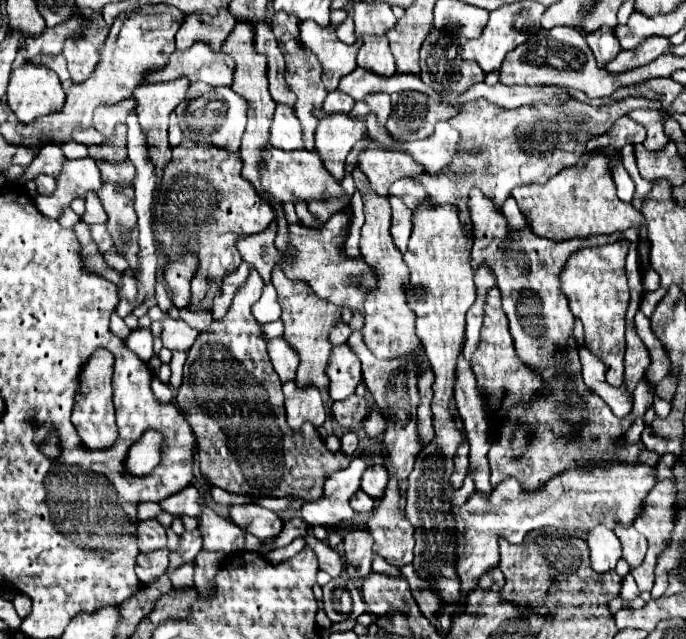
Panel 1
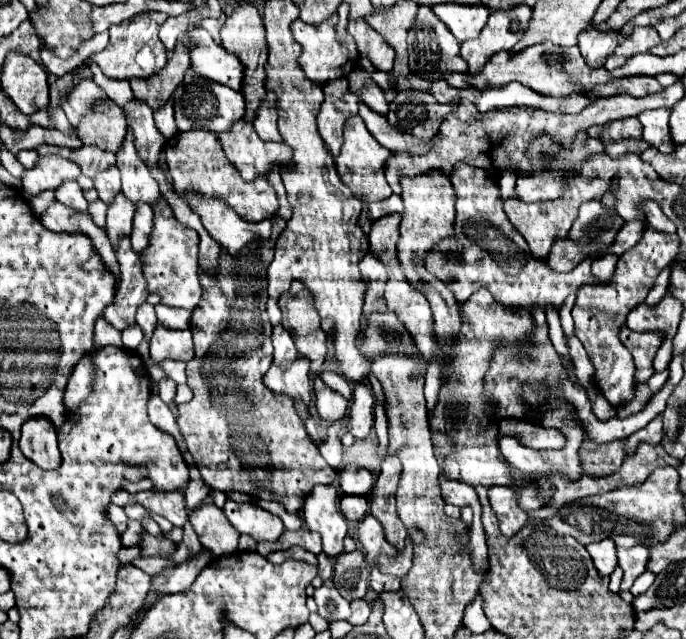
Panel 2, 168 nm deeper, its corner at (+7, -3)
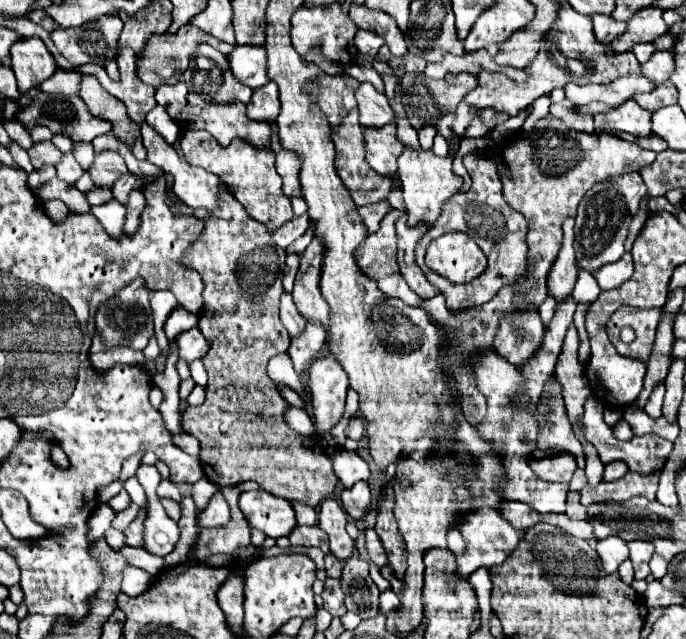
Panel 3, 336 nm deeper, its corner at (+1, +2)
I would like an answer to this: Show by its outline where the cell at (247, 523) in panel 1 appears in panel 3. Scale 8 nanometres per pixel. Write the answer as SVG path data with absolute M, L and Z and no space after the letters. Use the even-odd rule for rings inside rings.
M266 491L240 493L238 505L250 527L266 533L268 537L284 537L296 527L290 501Z

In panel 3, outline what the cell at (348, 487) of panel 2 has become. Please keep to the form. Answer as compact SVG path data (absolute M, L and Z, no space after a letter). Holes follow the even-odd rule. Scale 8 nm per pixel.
M338 451L332 457L334 463L334 473L338 475L340 483L344 487L352 487L358 481L368 481L370 479L370 467L368 463L354 451Z

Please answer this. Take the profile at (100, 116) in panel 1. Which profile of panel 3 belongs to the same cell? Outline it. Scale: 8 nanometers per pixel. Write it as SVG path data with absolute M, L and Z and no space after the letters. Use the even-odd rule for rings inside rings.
M58 69L50 79L42 83L44 93L60 93L60 95L78 95L78 85L82 81L80 71L62 71Z

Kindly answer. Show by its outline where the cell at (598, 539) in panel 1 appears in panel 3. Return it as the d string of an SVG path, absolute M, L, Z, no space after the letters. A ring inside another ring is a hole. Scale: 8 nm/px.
M610 535L596 543L596 551L602 559L602 567L606 573L614 573L624 559L628 559L628 547L626 541L622 541L618 535Z

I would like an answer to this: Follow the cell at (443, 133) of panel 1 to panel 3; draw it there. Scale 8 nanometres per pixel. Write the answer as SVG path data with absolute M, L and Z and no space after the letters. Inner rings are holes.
M362 83L356 91L356 99L362 127L384 127L386 123L396 121L396 113L392 111L386 95L376 91L374 85Z

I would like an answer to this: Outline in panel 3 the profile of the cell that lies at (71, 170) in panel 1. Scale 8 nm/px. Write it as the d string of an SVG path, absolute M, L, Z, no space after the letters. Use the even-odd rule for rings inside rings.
M44 141L44 143L34 143L32 149L28 149L34 171L40 171L44 165L58 165L58 161L62 159L62 151L58 151L58 147L52 141Z

